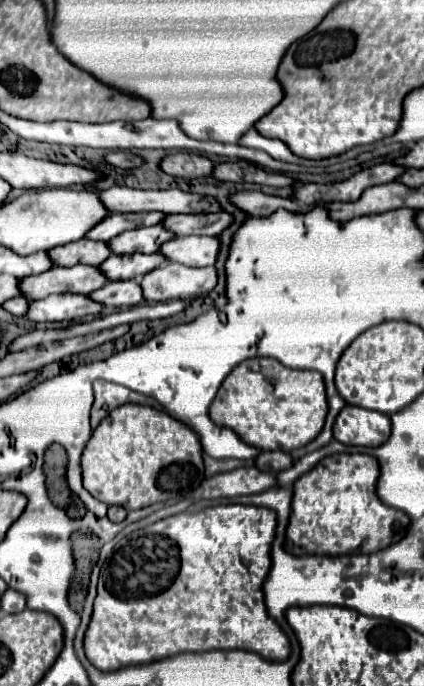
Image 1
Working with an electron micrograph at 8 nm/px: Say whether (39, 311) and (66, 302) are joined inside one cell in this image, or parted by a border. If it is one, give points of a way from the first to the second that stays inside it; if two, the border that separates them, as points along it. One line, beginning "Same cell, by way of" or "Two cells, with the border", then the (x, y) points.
Same cell, by way of (39, 309)

